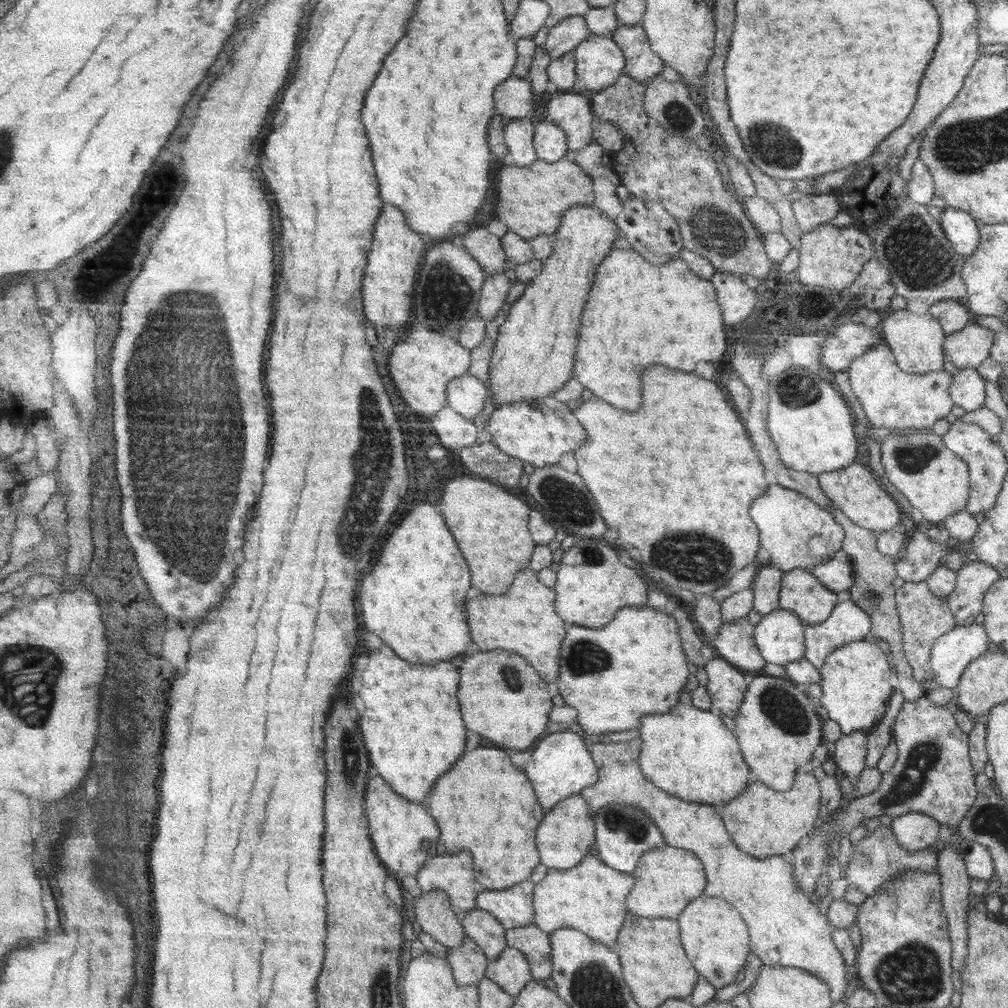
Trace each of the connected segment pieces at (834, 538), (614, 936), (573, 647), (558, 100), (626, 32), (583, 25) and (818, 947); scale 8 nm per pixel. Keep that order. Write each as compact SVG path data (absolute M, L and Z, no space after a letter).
M770 486L766 496L760 496L752 504L752 516L760 524L761 546L770 553L770 566L789 571L793 569L810 570L812 567L831 560L840 551L844 529L830 512L807 496L788 490L782 486Z
M589 854L582 864L570 870L551 868L546 880L536 885L536 925L550 934L558 929L575 928L616 951L618 938L630 912L629 896L635 890L636 883L634 875L612 868L600 855Z
M626 607L616 620L603 629L582 625L567 627L568 640L564 642L564 666L558 682L564 700L579 710L579 724L588 734L609 734L641 730L643 718L652 714L668 714L680 703L682 692L690 680L688 655L684 648L680 626L668 611L650 607Z
M558 91L548 111L549 119L567 132L570 150L582 150L595 143L598 118L588 93Z
M621 24L613 39L627 55L626 74L650 85L654 78L662 74L665 62L655 51L643 25L628 26Z
M571 16L550 29L544 45L553 58L557 59L575 52L583 42L591 38L592 34L585 16Z
M642 737L631 741L619 743L599 742L593 745L592 754L599 764L600 782L596 786L588 787L582 792L582 796L591 804L594 815L600 814L603 808L610 804L629 804L643 808L664 832L667 844L678 848L685 848L696 853L696 856L707 868L708 896L715 896L727 900L741 913L744 920L751 928L752 952L762 960L763 964L772 967L796 967L804 969L814 976L820 977L829 987L831 1000L836 1006L838 1001L846 998L852 990L852 977L848 975L847 965L842 953L834 944L831 937L829 920L820 913L815 898L808 897L795 883L793 866L789 857L772 855L768 857L755 857L740 849L731 836L728 836L724 820L714 811L714 807L707 804L684 800L679 796L666 792L660 785L646 776L640 764L645 740Z

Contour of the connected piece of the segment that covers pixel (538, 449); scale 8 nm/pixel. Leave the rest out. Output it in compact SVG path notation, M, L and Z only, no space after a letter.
M554 396L511 402L497 406L486 425L495 442L506 454L525 460L535 468L560 465L571 452L574 454L588 440L587 428L570 409L568 403Z

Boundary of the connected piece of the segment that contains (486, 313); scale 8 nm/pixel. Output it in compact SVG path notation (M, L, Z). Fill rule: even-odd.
M488 273L487 282L484 285L483 298L479 302L480 316L487 322L496 320L502 308L506 306L506 302L509 300L514 285L505 273Z

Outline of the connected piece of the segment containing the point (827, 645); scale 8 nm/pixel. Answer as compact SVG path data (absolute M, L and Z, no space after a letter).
M846 600L840 602L822 623L805 624L805 658L817 669L824 666L826 657L844 643L864 640L870 633L870 618L860 605Z

